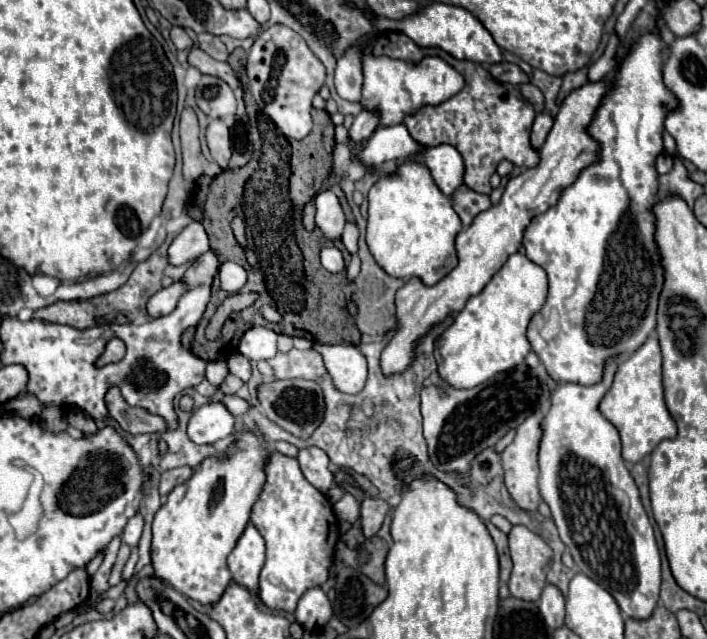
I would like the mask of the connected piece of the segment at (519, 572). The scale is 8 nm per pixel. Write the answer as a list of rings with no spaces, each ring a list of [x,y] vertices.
[[[513,526],[509,532],[509,552],[513,570],[509,578],[509,592],[513,598],[535,602],[545,588],[545,576],[551,566],[553,550],[525,526]]]

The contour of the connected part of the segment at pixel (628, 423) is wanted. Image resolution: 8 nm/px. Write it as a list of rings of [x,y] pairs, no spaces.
[[[649,336],[645,344],[619,362],[611,390],[599,402],[599,412],[619,430],[623,444],[623,458],[627,462],[639,462],[651,454],[653,448],[665,440],[677,436],[675,420],[671,418],[661,384],[661,348],[655,336]]]

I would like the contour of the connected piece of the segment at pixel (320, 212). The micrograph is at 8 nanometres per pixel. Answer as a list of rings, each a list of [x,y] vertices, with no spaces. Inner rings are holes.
[[[331,190],[319,192],[315,196],[315,208],[317,208],[315,224],[321,228],[321,232],[331,240],[341,238],[345,226],[345,214],[339,204],[339,198]]]

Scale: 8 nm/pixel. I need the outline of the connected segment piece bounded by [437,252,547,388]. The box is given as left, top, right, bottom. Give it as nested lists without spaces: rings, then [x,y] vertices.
[[[511,254],[489,284],[453,318],[437,342],[437,374],[451,388],[475,388],[499,372],[507,372],[525,360],[531,344],[525,338],[531,316],[545,304],[547,274],[523,254]]]

